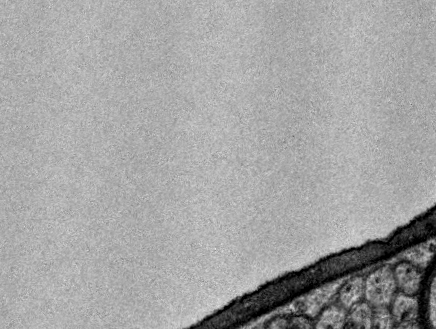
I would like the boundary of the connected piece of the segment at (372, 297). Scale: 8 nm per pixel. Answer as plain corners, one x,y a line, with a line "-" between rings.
382,266
365,277
364,300
374,308
390,308
399,291
392,266

